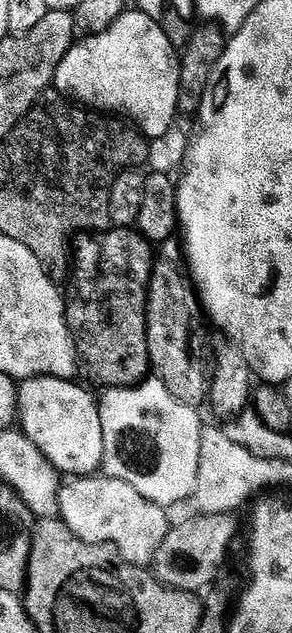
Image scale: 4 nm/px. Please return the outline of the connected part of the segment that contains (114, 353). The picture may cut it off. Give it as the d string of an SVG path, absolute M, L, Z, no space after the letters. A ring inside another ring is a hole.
M110 228L100 232L82 232L72 239L71 262L73 258L73 271L69 274L69 294L67 290L63 298L65 304L65 324L69 329L70 337L73 338L75 358L79 363L79 374L86 378L84 381L90 387L101 386L100 388L105 390L127 390L129 387L137 386L150 377L151 367L149 364L149 349L147 348L147 316L145 315L145 309L149 299L149 281L153 275L153 263L155 261L153 250L154 247L150 242L133 228Z

